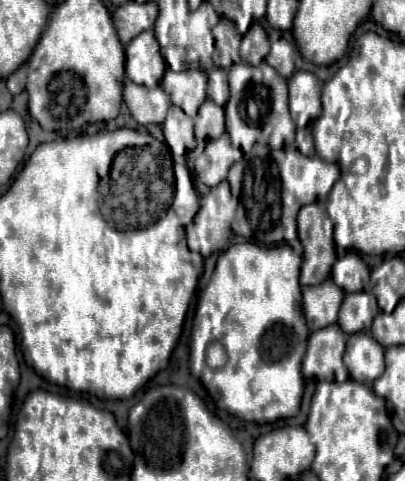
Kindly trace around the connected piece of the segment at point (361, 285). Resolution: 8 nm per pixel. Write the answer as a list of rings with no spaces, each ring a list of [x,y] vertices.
[[[346,254],[344,258],[336,260],[332,268],[332,280],[346,292],[360,292],[368,286],[368,266],[358,258],[358,254]]]

